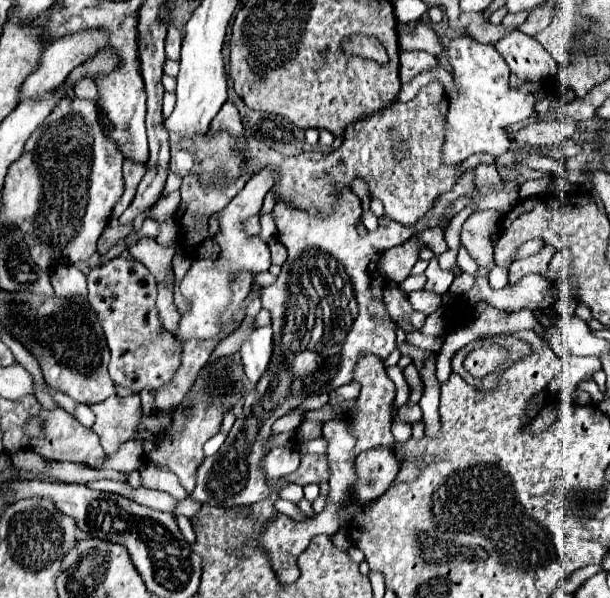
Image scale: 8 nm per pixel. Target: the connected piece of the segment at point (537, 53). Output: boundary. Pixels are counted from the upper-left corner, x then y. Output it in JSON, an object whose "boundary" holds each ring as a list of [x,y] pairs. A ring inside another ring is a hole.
{"boundary":[[[514,31],[496,43],[498,53],[508,63],[510,71],[522,81],[538,81],[556,77],[558,65],[543,46],[519,31]]]}

